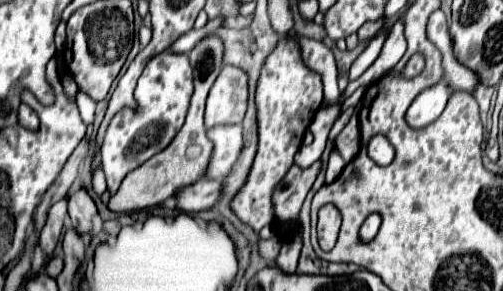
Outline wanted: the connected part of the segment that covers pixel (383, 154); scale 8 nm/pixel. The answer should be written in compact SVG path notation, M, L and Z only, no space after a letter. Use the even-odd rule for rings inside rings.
M375 136L375 138L371 138L371 142L369 142L369 156L371 156L371 160L375 160L379 166L387 166L387 164L393 160L395 150L393 150L393 146L387 142L387 138Z

